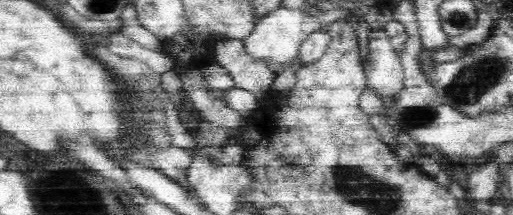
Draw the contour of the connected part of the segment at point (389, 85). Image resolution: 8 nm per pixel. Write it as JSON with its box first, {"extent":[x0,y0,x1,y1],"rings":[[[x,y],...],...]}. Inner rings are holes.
{"extent":[365,29,404,98],"rings":[[[384,29],[368,34],[368,55],[365,61],[367,87],[377,89],[384,98],[395,98],[404,86],[404,68],[401,54],[392,47]]]}

